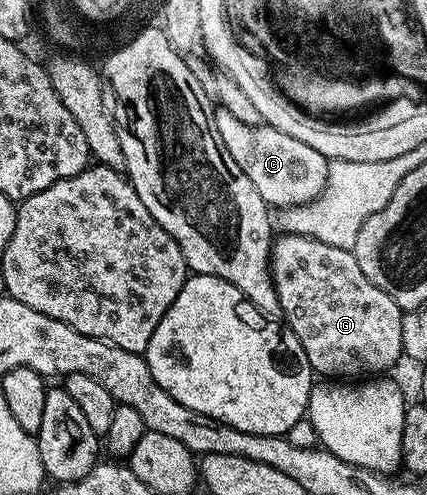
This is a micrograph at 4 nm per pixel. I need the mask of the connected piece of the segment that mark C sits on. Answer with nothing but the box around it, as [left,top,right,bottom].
[212,106,328,209]

